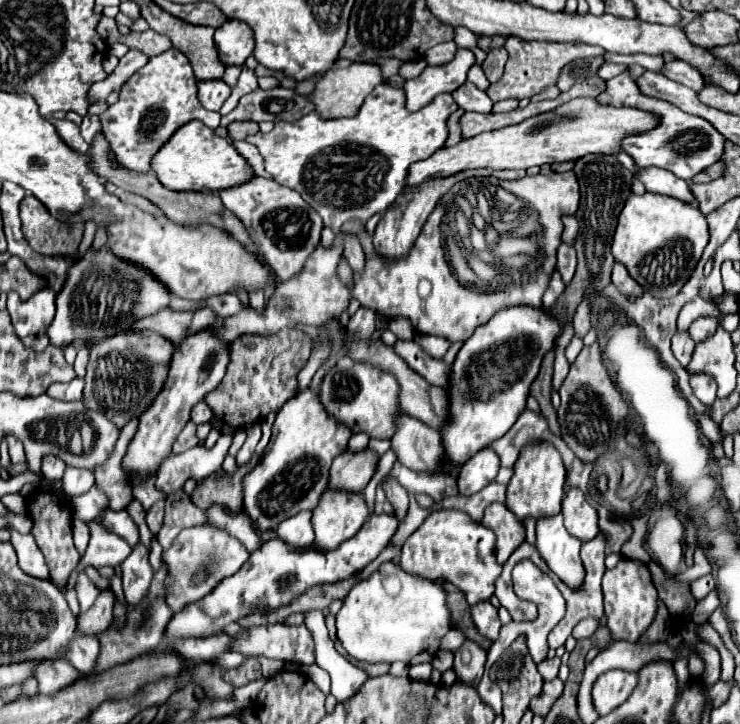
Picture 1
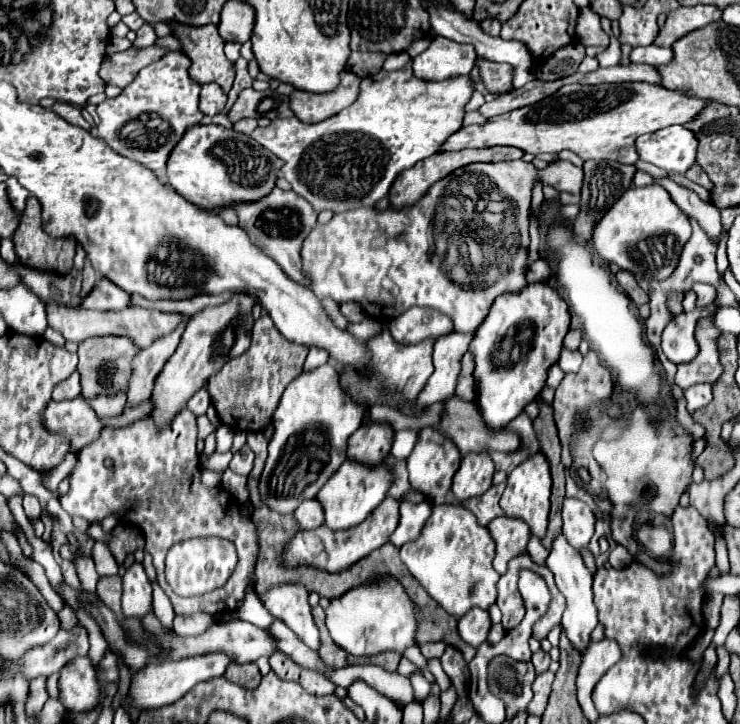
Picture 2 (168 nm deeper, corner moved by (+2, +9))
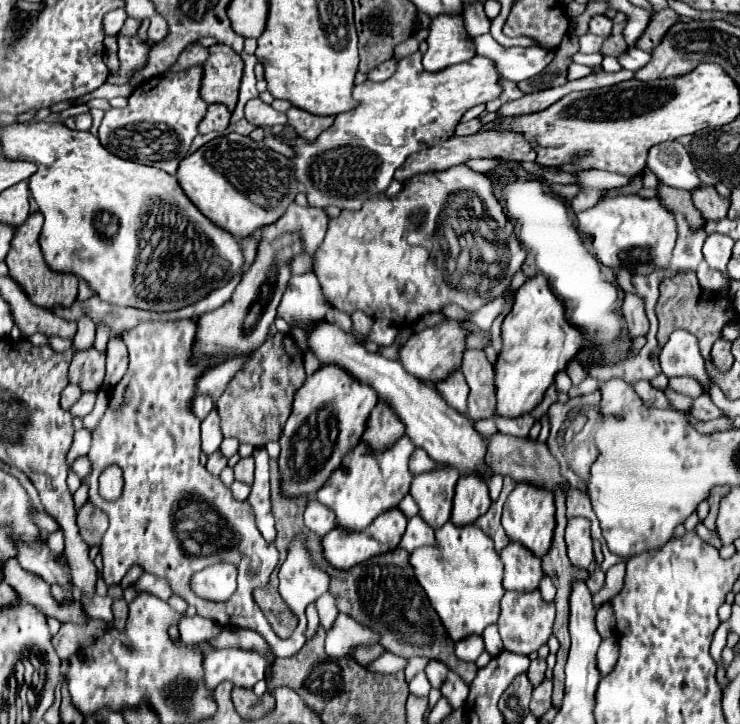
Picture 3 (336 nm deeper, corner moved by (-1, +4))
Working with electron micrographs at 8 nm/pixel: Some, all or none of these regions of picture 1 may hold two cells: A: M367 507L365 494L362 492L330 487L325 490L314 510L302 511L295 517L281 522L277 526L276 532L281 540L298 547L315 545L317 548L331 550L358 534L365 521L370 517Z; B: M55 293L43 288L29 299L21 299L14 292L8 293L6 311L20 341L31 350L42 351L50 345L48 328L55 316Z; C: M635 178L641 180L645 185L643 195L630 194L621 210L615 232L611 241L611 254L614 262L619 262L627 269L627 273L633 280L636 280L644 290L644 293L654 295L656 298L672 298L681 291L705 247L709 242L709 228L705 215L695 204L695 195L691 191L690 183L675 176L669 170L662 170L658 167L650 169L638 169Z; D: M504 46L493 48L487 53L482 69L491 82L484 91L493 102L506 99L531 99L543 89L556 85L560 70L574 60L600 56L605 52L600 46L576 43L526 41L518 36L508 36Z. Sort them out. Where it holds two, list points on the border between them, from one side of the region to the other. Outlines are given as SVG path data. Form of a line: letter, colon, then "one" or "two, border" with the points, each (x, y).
A: two, border (312, 511), (311, 524), (314, 533), (314, 544)
B: one
C: two, border (646, 191), (669, 195), (688, 204), (694, 204)
D: two, border (504, 46), (507, 53), (506, 62), (502, 73), (491, 83)

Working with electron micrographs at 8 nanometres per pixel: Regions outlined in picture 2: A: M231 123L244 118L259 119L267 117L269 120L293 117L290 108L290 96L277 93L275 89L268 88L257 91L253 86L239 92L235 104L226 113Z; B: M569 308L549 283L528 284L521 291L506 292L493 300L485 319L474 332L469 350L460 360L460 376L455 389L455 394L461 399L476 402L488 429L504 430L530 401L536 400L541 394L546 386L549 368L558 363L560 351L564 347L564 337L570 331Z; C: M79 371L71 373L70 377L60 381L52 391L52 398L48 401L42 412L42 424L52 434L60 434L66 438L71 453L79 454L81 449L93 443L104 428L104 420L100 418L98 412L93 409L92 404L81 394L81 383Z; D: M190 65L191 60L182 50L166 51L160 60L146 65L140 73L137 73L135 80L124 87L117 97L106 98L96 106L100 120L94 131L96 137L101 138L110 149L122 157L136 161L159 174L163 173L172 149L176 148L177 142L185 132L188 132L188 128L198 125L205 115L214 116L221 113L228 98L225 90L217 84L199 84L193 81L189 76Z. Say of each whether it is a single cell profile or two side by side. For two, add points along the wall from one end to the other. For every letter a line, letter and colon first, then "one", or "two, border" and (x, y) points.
A: one
B: two, border (467, 350), (470, 352), (473, 361), (472, 376), (475, 385), (475, 400)
C: two, border (79, 395), (62, 400), (52, 399)
D: two, border (201, 84), (198, 107), (205, 114)

